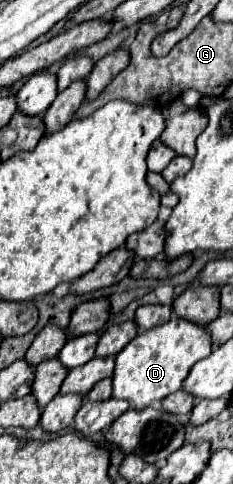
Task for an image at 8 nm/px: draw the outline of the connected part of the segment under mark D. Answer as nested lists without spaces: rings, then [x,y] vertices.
[[[172,316],[166,324],[140,332],[130,344],[116,354],[116,368],[112,376],[112,396],[128,400],[132,408],[142,410],[146,406],[160,404],[168,394],[182,388],[190,368],[212,352],[212,340],[208,326],[188,322],[184,318]]]

